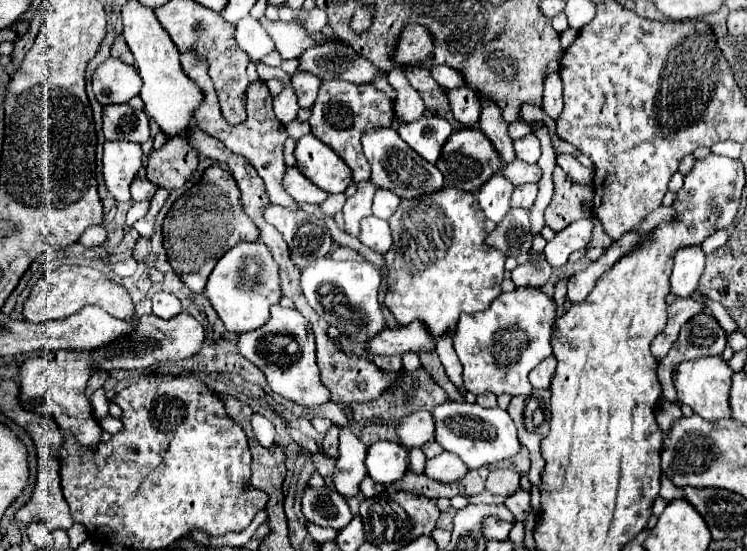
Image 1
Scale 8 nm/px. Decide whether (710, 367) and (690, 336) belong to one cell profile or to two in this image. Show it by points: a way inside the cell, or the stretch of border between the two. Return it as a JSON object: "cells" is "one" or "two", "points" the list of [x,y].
{"cells":"two","points":[[678,402],[676,387],[673,381],[675,367],[682,362],[695,360],[696,358],[722,355]]}

